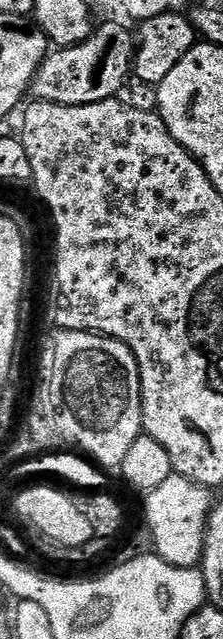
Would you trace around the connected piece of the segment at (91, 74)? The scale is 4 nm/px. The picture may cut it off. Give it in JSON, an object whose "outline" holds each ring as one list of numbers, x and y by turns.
{"outline":[[117,21,98,24,83,43,66,49,54,48,33,77,31,93,38,101,60,105,99,103,118,96,133,71,135,37]]}

